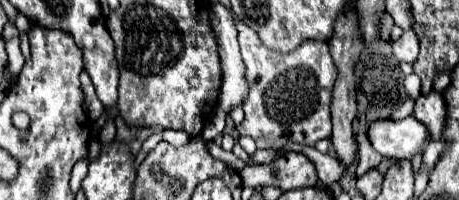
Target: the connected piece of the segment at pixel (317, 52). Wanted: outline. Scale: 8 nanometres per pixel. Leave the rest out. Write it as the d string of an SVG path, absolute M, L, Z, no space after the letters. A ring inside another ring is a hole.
M239 18L235 20L239 30L239 46L241 56L247 66L247 82L249 96L243 104L245 120L239 124L241 136L251 136L257 148L279 150L287 142L297 142L305 146L315 146L317 140L331 136L331 90L337 78L337 70L333 58L329 54L329 46L325 42L305 42L295 52L277 54L267 50L259 36L243 24Z

